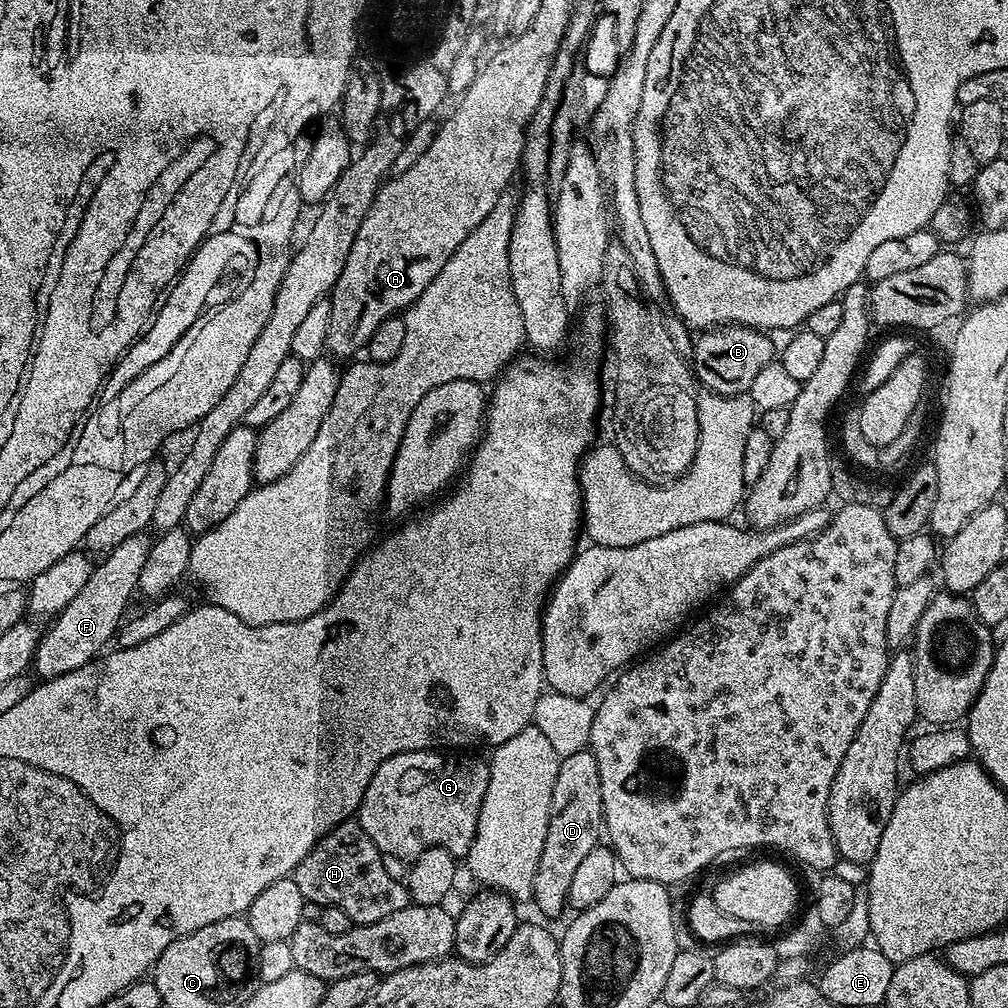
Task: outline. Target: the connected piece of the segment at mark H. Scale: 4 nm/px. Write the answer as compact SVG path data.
M352 818L342 821L321 836L310 854L298 862L290 879L296 883L298 890L302 890L305 900L325 908L346 910L353 925L373 924L410 903L407 887L386 874L379 849Z

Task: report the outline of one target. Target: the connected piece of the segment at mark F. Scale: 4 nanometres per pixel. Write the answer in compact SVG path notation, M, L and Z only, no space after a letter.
M142 531L126 538L126 542L118 542L118 546L101 559L104 561L93 567L90 578L86 578L86 586L82 586L82 591L71 600L70 606L56 615L48 629L43 629L36 657L31 663L41 681L53 680L62 674L70 674L70 670L86 666L113 643L117 629L125 619L124 611L140 586L142 565L146 562L146 554L150 554L153 542L153 537L148 535L147 531Z

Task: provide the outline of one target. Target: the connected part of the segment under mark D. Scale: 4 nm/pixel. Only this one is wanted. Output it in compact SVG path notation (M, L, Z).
M591 750L563 757L558 770L558 778L554 778L554 793L551 795L550 814L548 816L546 842L542 856L538 862L538 869L534 874L534 890L532 902L546 916L556 916L567 907L570 881L574 878L574 871L579 863L596 848L602 838L603 810L601 778L598 775L598 762Z

